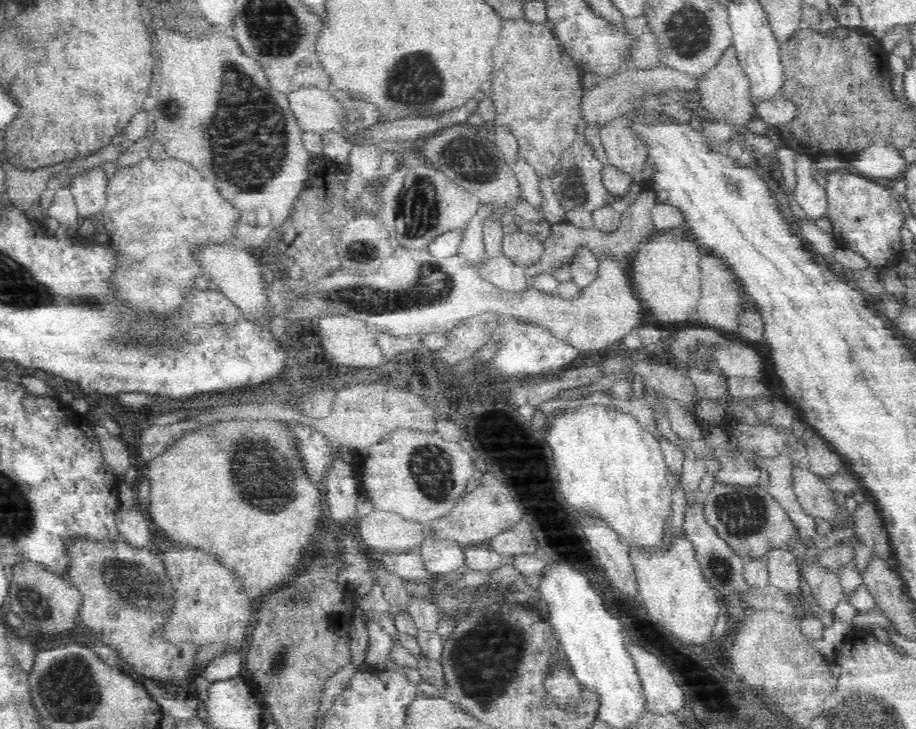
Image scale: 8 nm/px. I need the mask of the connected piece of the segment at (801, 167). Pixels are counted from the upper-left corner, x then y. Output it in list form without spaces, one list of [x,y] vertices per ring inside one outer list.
[[[796,152],[794,158],[794,178],[796,187],[794,199],[801,206],[807,217],[814,221],[827,216],[828,195],[825,187],[816,182],[811,172],[815,158],[808,154]]]

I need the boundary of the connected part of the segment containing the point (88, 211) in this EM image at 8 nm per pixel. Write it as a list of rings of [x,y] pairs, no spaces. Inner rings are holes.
[[[101,166],[90,168],[72,179],[69,191],[74,197],[77,212],[83,217],[102,214],[106,206],[108,179]]]

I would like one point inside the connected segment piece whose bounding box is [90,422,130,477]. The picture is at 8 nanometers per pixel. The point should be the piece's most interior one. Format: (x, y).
(114, 451)

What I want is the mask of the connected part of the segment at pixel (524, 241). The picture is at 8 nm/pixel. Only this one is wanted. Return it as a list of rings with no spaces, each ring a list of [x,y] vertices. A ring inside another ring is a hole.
[[[514,230],[510,234],[504,234],[502,238],[502,255],[510,258],[516,265],[524,268],[536,264],[543,254],[543,242],[539,242],[534,234],[526,234],[522,230]]]

